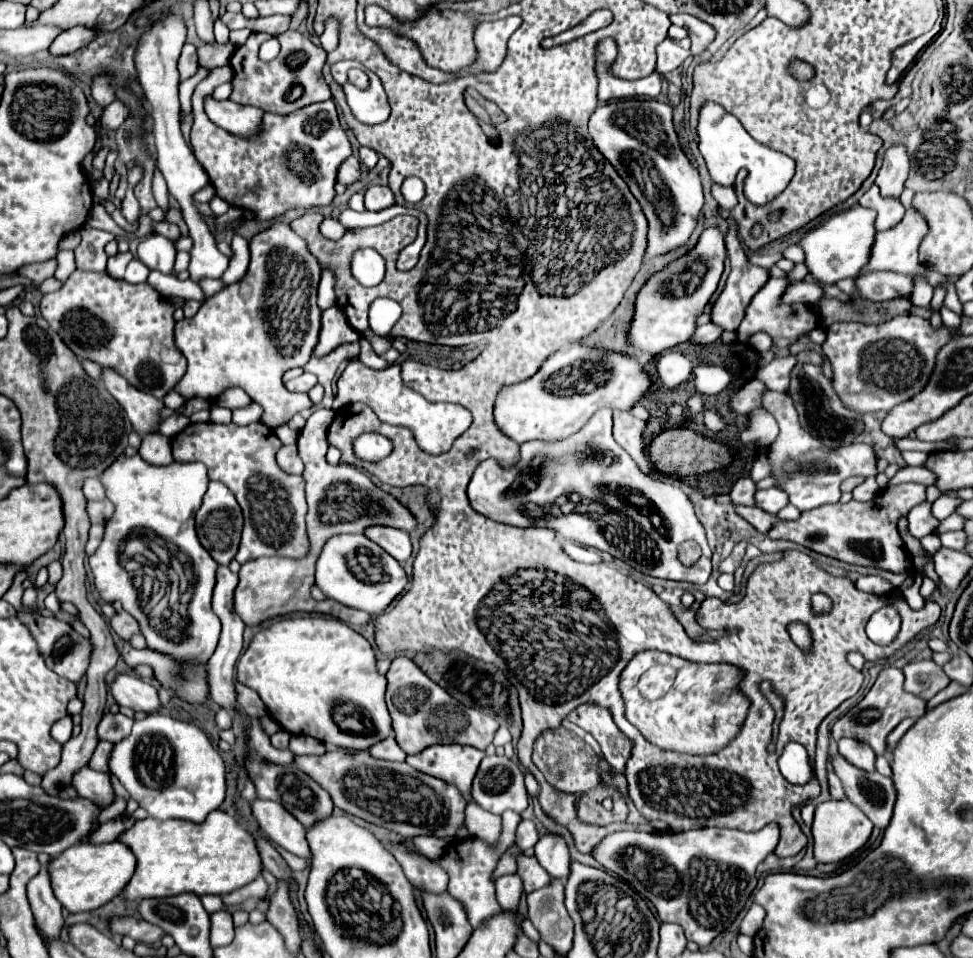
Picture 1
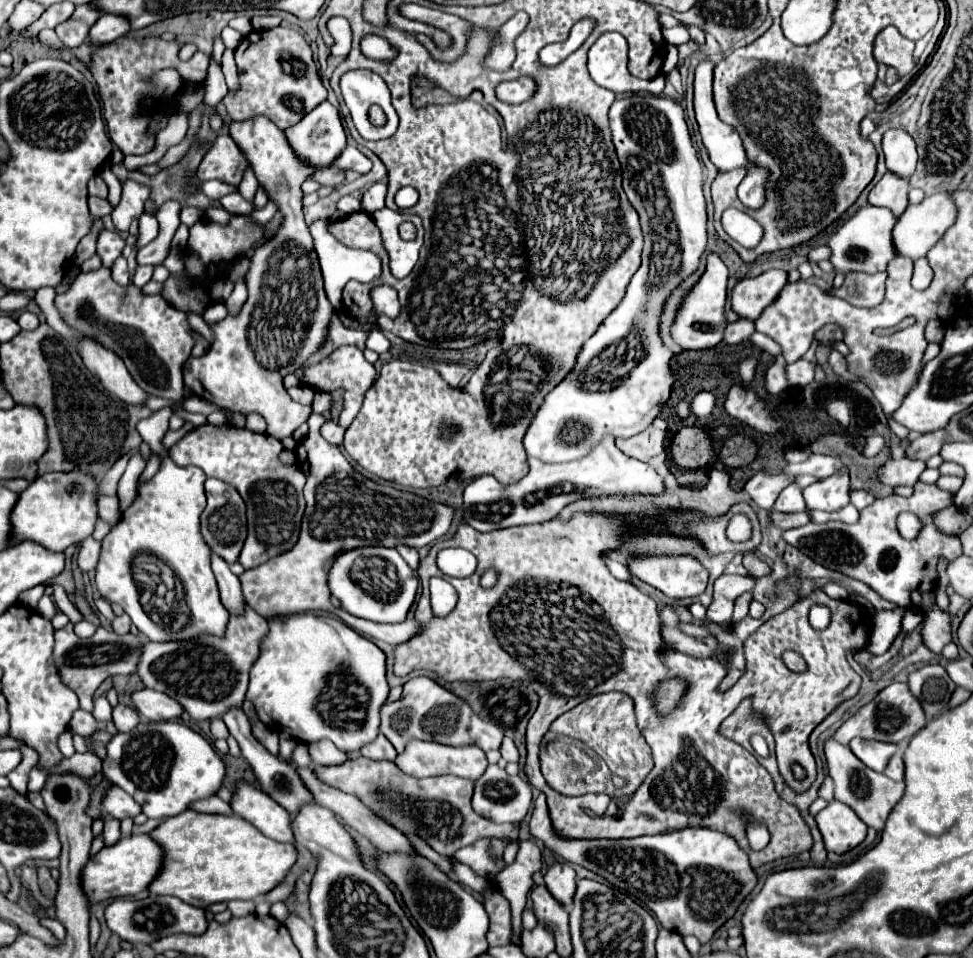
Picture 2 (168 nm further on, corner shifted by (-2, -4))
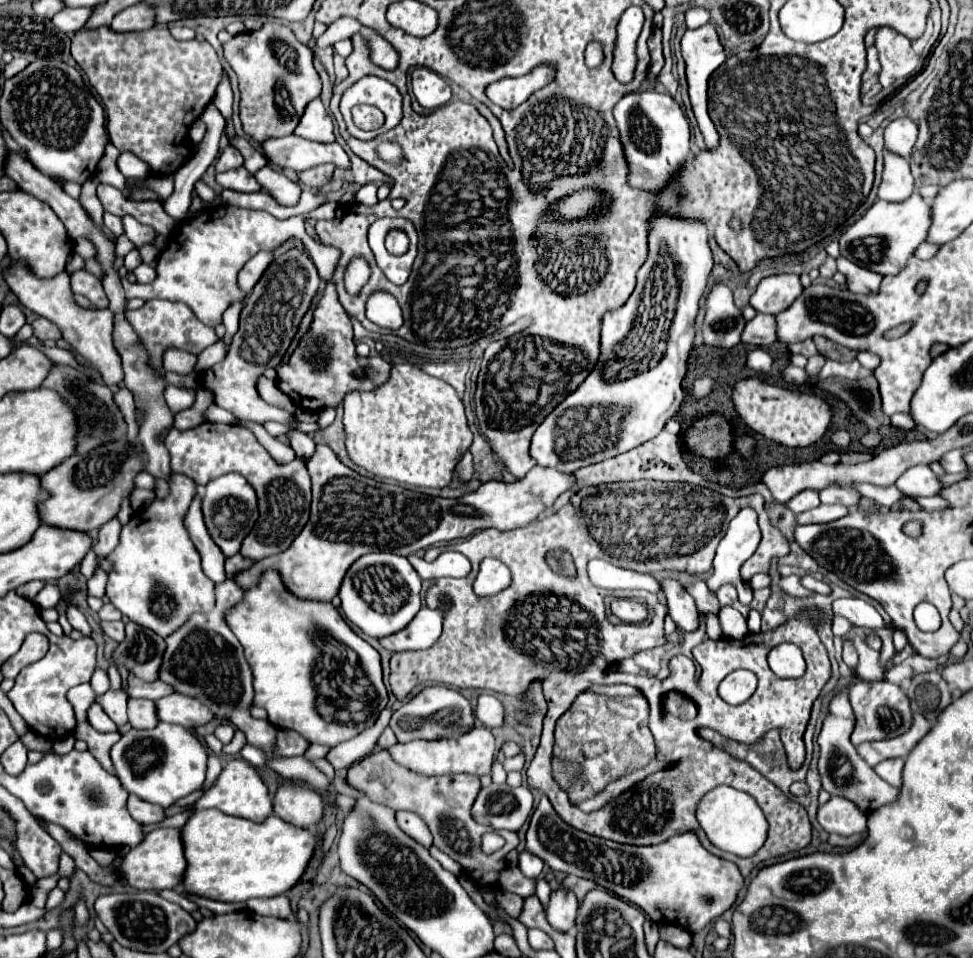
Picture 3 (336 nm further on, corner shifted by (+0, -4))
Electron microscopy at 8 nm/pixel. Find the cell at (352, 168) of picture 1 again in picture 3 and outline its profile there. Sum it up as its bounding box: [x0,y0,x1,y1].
[299,164,333,188]

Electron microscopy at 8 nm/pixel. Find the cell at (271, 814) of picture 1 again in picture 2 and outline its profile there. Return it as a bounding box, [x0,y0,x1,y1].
[229,780,293,842]

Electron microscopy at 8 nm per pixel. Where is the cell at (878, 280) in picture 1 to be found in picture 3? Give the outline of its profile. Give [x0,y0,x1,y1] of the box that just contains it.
[837,258,881,294]

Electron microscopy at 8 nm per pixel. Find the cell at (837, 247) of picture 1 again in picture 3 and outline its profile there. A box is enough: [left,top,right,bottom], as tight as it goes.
[839,192,931,276]

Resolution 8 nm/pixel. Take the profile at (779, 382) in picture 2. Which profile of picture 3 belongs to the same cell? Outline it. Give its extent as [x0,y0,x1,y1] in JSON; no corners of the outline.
[781,366,807,384]

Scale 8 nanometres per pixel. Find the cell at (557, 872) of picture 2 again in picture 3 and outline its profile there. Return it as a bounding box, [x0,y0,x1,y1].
[547,884,579,932]

